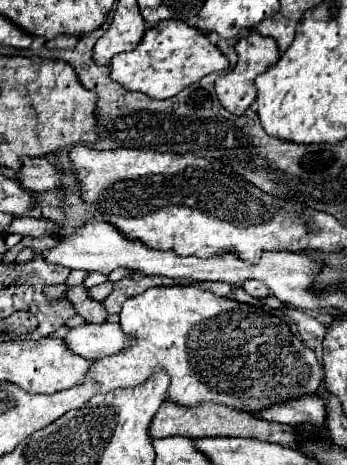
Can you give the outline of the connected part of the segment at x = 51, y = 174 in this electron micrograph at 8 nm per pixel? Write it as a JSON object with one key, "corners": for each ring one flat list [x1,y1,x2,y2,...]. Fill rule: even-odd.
{"corners":[[23,157,23,169,17,173,21,185,29,191,55,191,61,187,61,169,47,157]]}

